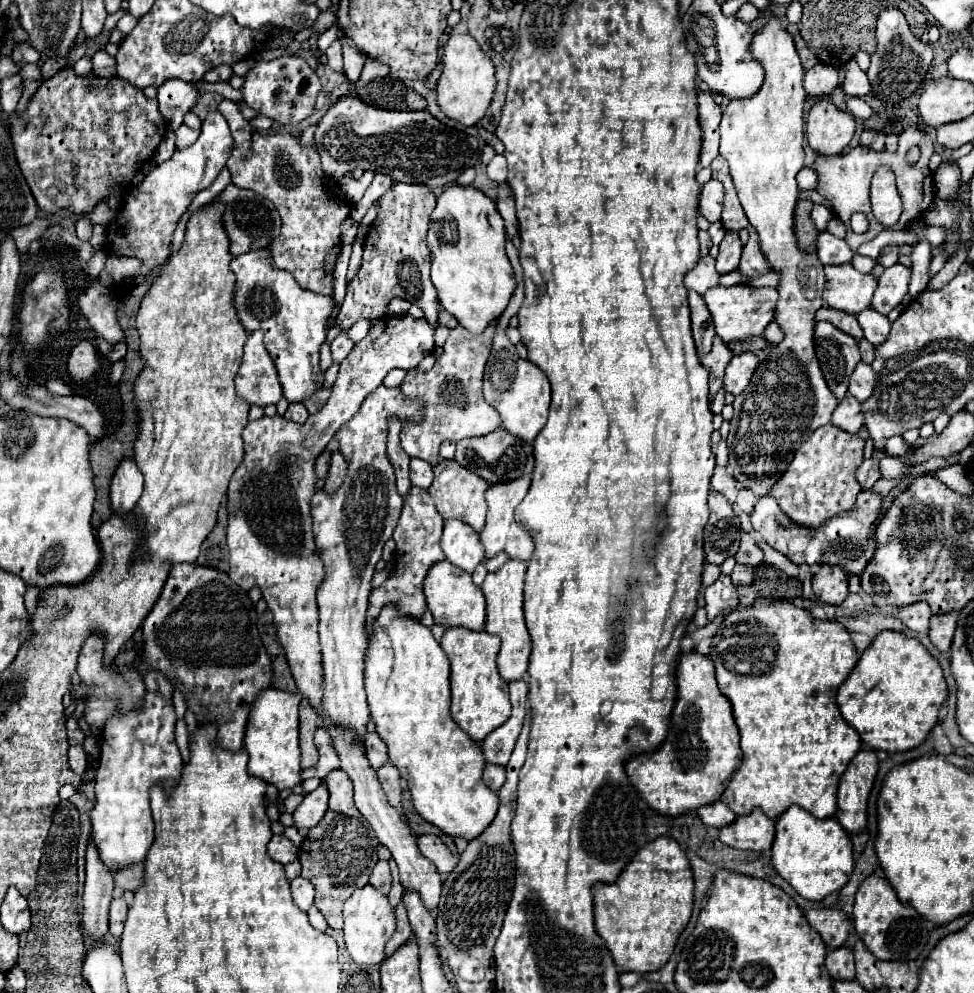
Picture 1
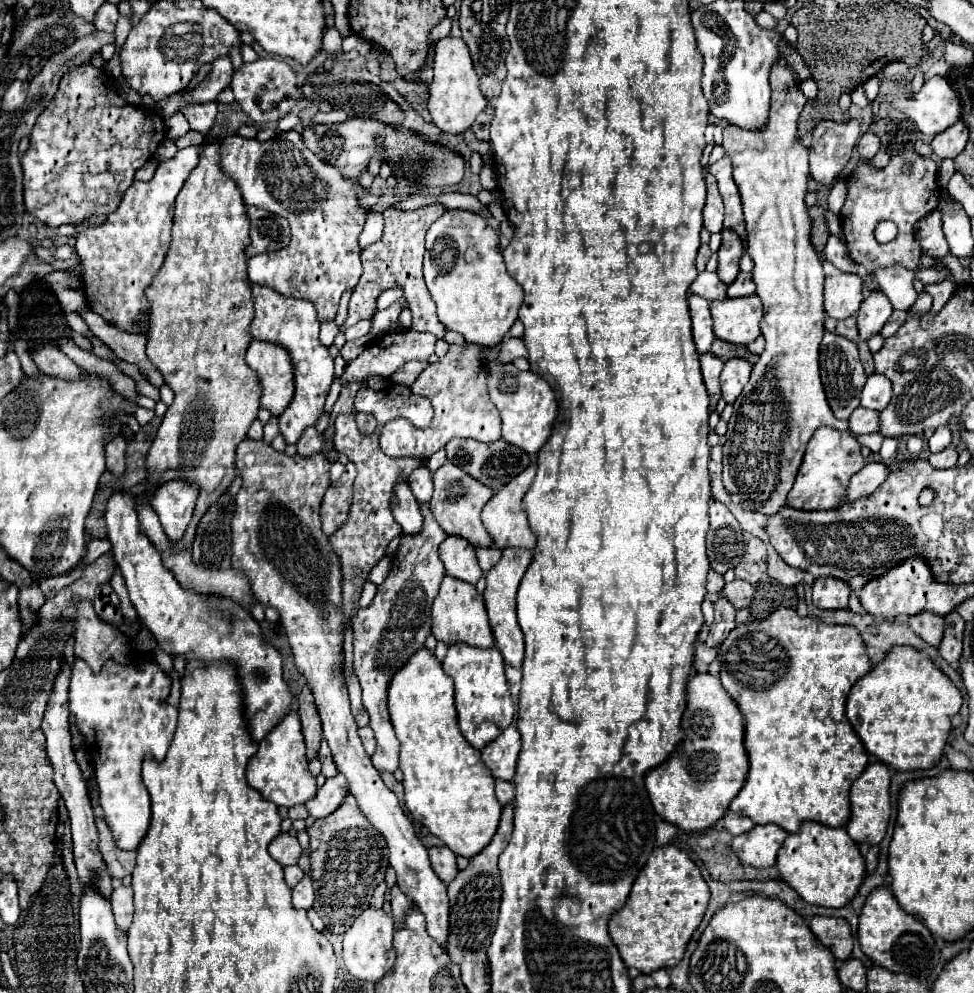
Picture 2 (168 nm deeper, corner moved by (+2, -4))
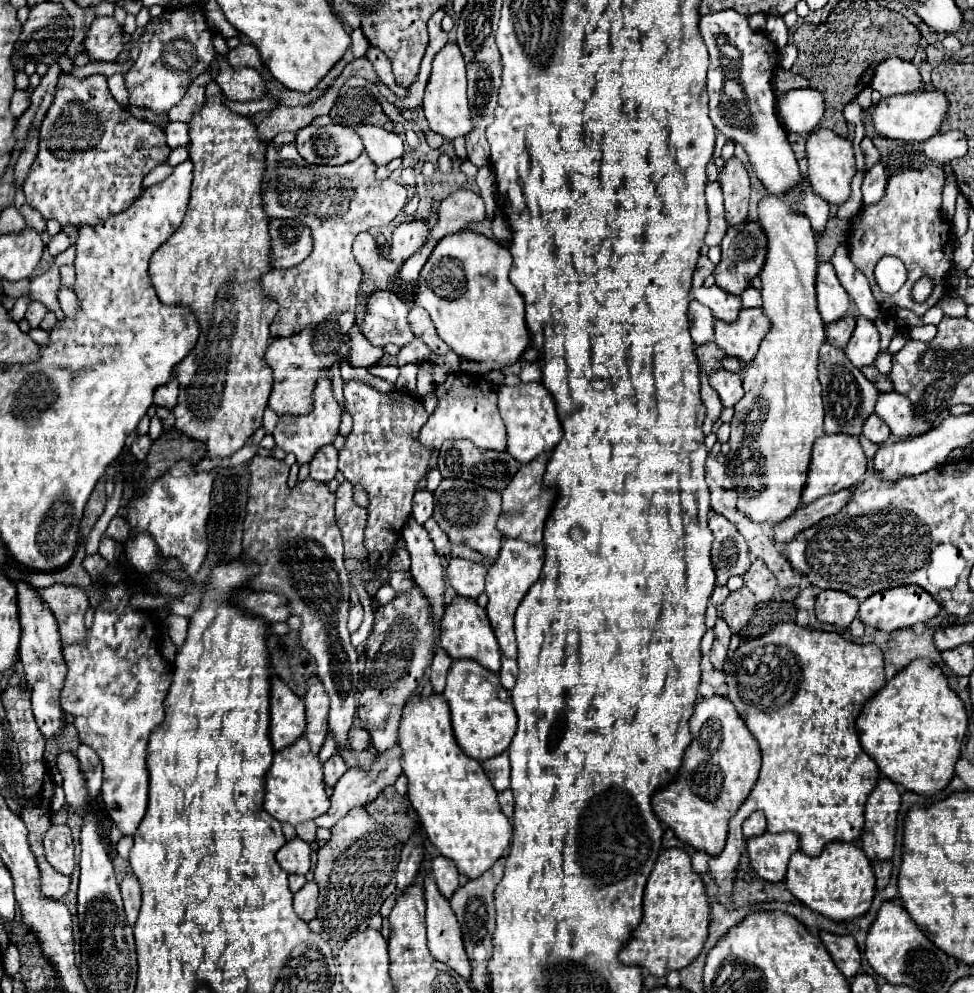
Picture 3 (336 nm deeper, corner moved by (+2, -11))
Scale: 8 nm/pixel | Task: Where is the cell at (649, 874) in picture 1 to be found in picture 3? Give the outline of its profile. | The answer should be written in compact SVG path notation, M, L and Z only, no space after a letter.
M669 848L655 862L645 888L643 920L619 958L625 964L639 964L653 976L667 976L671 970L683 970L703 950L709 928L707 914L709 900L705 898L705 886L701 876L693 870L689 854L681 848Z

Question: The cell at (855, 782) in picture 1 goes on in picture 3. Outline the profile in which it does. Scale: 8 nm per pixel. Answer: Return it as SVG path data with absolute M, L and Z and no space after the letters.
M883 778L871 792L865 810L865 828L861 834L861 848L869 860L891 860L895 850L897 812L901 794L897 786Z

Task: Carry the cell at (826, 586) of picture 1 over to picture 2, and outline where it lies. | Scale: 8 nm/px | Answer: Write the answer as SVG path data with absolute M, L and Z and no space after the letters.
M821 577L813 585L813 605L819 609L845 609L851 589L843 579Z

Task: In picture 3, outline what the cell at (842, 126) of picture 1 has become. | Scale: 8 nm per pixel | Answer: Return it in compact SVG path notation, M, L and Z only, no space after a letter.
M815 130L807 140L807 160L809 160L809 182L821 198L825 198L829 204L841 206L851 196L851 180L857 174L855 168L855 156L853 156L853 144L847 138L837 136L831 130Z

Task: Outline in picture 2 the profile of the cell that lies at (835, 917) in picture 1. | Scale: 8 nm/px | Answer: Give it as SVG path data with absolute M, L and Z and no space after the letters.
M815 915L809 925L811 925L811 931L817 935L817 939L825 947L829 947L839 961L845 961L851 957L853 937L851 937L851 927L845 919Z

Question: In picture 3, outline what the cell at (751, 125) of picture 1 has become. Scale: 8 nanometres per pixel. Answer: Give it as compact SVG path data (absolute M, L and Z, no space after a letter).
M767 196L765 200L759 202L759 222L767 234L767 240L769 240L769 250L767 250L767 262L759 274L761 282L763 282L763 288L761 288L761 296L763 296L763 312L769 316L771 320L771 330L769 334L765 336L765 340L761 342L761 348L757 352L757 356L753 358L753 362L747 366L745 374L743 374L743 390L745 390L745 396L737 402L735 406L735 416L731 420L731 438L729 438L729 444L731 444L731 452L727 454L727 464L725 464L725 472L727 472L727 478L723 482L723 488L725 490L731 490L731 492L737 492L737 508L749 516L753 522L767 522L767 524L777 524L781 520L785 520L787 516L791 516L799 504L801 504L801 494L803 494L803 488L805 488L805 482L807 482L807 472L809 472L809 464L811 464L811 448L813 448L813 442L823 436L823 404L821 404L821 384L817 380L817 362L819 362L819 348L821 344L825 342L825 324L819 316L819 310L817 310L817 298L815 298L815 276L817 276L817 256L815 256L815 234L809 226L809 222L805 222L805 218L797 218L797 214L789 214L789 202L785 202L783 198L773 198L773 196Z

